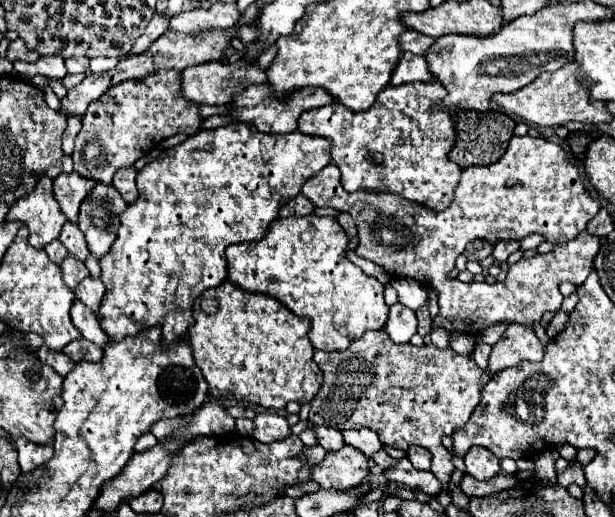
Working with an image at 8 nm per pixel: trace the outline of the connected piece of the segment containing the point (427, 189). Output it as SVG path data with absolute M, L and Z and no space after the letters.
M440 83L388 85L368 111L344 109L338 101L304 111L298 131L332 141L332 161L342 173L342 187L354 191L388 191L410 201L444 211L460 181L458 165L448 159L454 147L454 123L442 99L448 95Z

